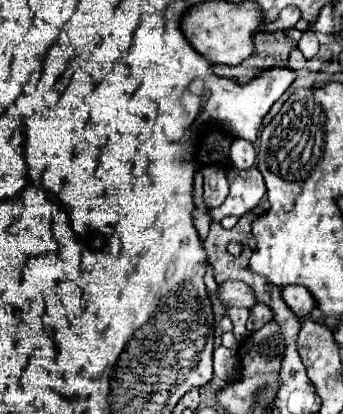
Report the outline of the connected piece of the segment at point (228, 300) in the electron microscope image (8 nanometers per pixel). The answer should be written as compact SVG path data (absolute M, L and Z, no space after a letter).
M226 281L218 285L218 301L224 307L254 307L254 293L248 285L244 285L242 281Z

